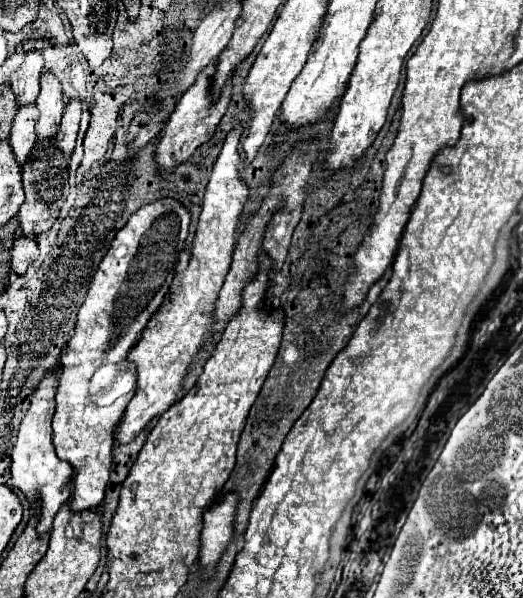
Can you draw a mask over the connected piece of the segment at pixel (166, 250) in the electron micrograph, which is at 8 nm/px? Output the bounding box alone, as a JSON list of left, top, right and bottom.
[52,198,188,512]

